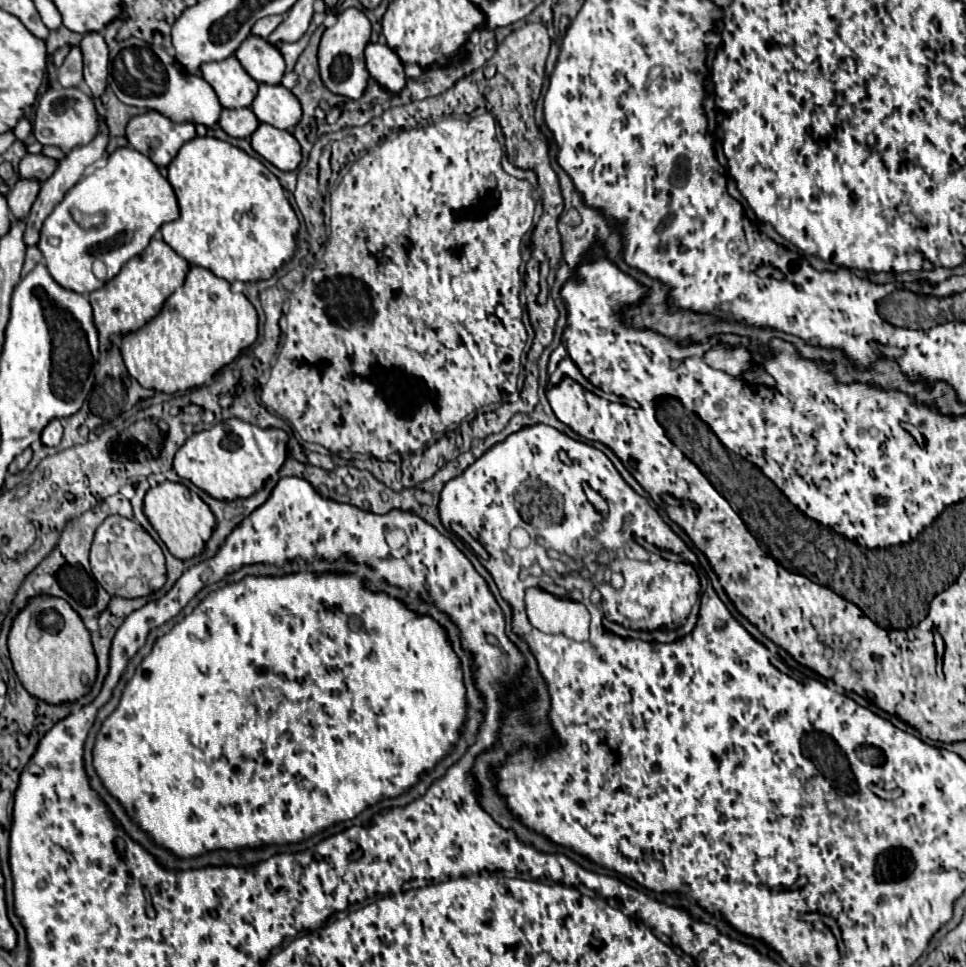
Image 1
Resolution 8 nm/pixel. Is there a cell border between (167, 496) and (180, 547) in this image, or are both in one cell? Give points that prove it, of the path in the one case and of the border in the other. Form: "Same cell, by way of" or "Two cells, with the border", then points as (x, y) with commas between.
Same cell, by way of (173, 522)

